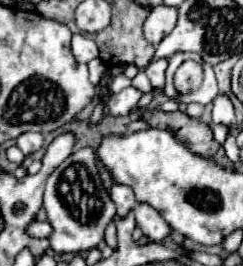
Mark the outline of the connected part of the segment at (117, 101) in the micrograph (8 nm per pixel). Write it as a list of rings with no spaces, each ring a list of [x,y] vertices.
[[[131,86],[125,88],[125,90],[121,90],[119,94],[113,94],[109,98],[109,104],[107,104],[109,114],[111,116],[127,116],[129,110],[139,102],[141,96],[143,94],[139,90],[135,90],[135,88],[131,88]]]

